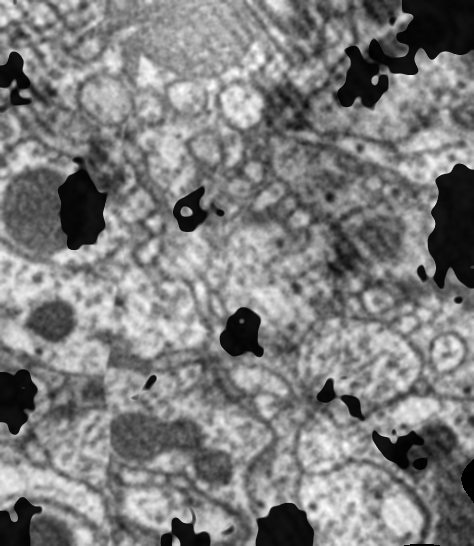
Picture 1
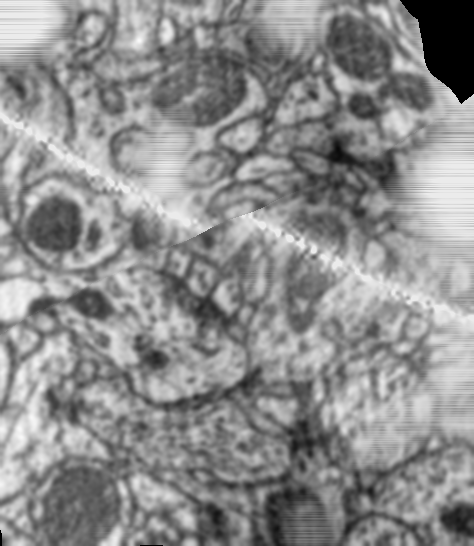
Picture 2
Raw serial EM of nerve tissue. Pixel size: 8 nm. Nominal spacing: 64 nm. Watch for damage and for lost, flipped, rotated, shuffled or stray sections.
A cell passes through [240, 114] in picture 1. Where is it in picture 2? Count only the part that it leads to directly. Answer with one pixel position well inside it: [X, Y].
[242, 138]

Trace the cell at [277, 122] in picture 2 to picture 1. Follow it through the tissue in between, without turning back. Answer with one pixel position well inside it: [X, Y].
[311, 74]

